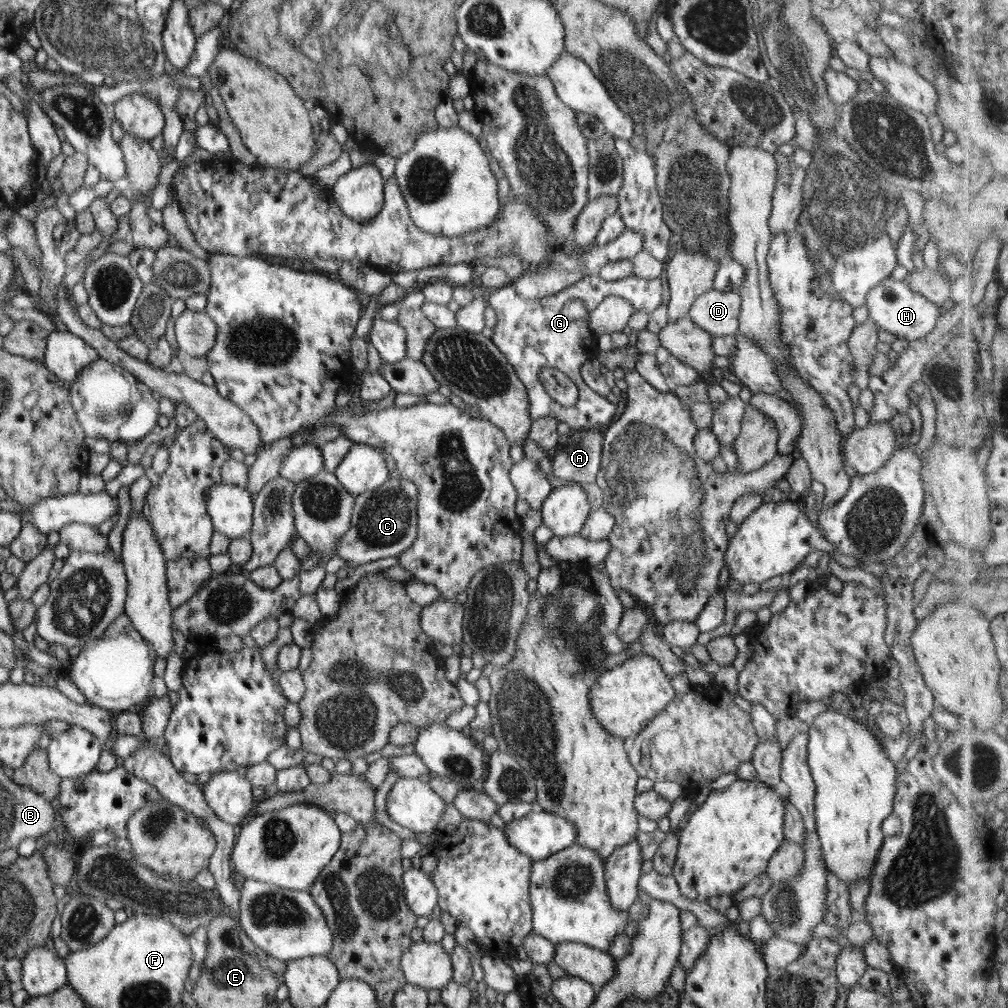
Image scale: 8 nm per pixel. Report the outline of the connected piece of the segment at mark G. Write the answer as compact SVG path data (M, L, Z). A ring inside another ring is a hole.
M586 275L580 282L576 282L574 286L568 286L568 288L564 288L564 290L553 294L554 296L542 299L522 299L515 293L512 286L486 292L486 302L488 306L496 312L496 317L498 318L498 322L496 322L496 326L493 328L491 341L514 367L514 372L516 372L520 382L524 384L530 401L530 414L533 421L543 416L549 416L555 418L557 421L565 422L572 430L605 428L610 425L610 422L614 420L614 416L616 416L616 408L620 404L614 404L606 399L606 397L591 390L584 383L580 374L581 366L587 360L596 358L600 352L596 336L590 330L588 322L586 322L586 314L594 313L596 307L598 307L606 297L611 295L620 296L620 298L628 300L628 304L632 304L632 308L634 308L636 312L644 310L644 312L651 314L662 304L662 290L664 290L664 288L662 288L662 280L659 277L642 279L631 275L621 280L606 282L602 279ZM547 367L556 368L575 383L578 390L578 398L575 405L564 406L556 402L545 392L538 375L540 375L542 368Z

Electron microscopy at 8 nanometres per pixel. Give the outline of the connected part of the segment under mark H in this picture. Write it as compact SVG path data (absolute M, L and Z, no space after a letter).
M892 277L882 280L878 286L874 286L872 290L868 291L865 305L868 309L869 318L880 329L887 330L897 338L908 341L931 337L943 311L920 293L910 290L907 281L896 281Z

